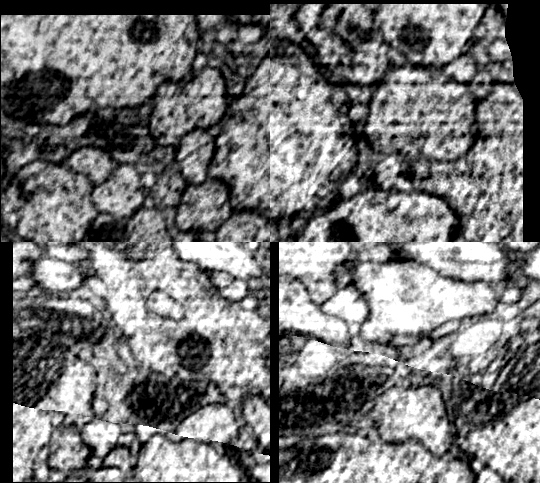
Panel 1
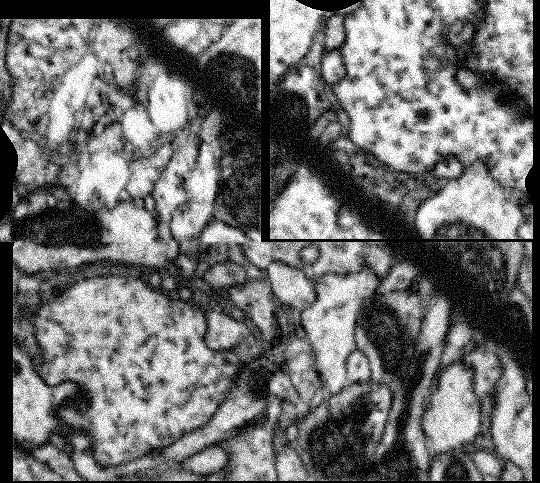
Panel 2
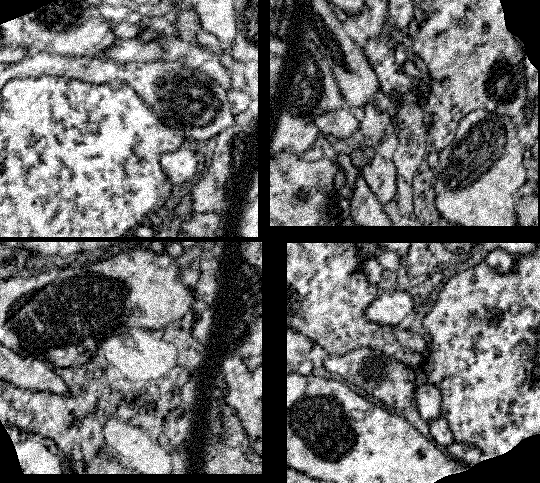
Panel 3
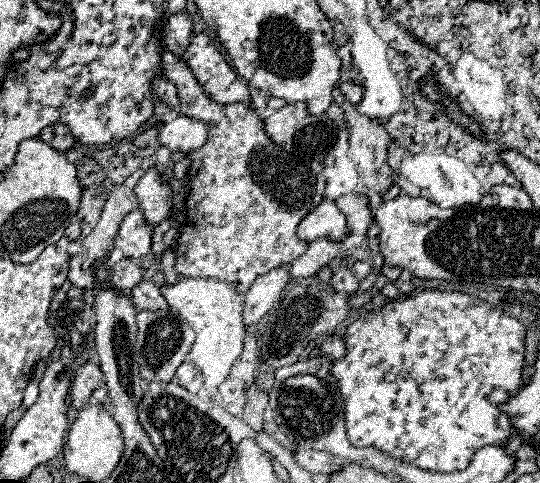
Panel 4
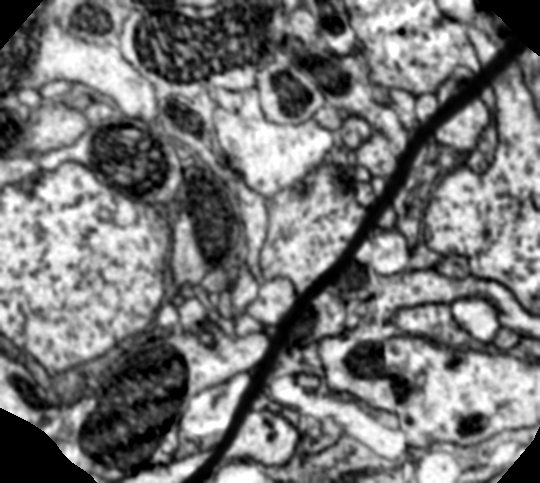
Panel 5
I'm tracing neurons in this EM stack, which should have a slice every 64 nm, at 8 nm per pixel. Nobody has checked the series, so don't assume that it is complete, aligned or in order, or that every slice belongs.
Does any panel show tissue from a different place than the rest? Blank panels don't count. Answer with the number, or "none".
1

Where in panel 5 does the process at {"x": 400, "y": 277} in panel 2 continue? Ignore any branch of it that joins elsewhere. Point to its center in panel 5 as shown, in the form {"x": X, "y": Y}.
{"x": 330, "y": 117}

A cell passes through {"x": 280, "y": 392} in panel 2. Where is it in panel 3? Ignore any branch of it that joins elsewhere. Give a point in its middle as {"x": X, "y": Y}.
{"x": 238, "y": 99}

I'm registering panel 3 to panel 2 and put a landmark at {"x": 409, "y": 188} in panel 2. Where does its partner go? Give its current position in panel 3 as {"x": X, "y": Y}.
{"x": 456, "y": 255}

